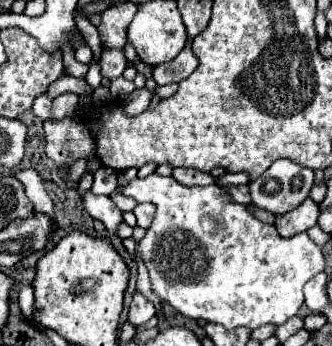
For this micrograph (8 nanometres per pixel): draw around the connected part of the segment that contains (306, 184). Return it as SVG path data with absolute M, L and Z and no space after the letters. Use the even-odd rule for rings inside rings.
M278 159L266 173L248 183L248 187L254 207L280 215L296 209L308 197L312 183L314 171L300 167L290 159Z

